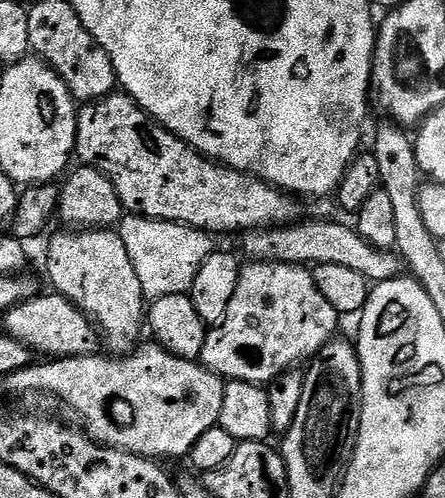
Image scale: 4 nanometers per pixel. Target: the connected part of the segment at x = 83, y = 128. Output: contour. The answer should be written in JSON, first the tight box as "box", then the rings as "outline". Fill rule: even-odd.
{"box":[75,92,302,236],"outline":[[[124,92],[108,94],[106,98],[101,98],[98,102],[85,104],[80,107],[77,115],[77,148],[75,154],[78,159],[81,157],[79,159],[80,165],[102,170],[107,175],[111,180],[111,184],[115,184],[115,192],[119,192],[119,200],[126,211],[132,212],[134,215],[141,215],[144,218],[177,222],[179,225],[203,230],[210,236],[218,236],[217,234],[233,234],[236,230],[248,232],[250,230],[267,230],[275,226],[292,226],[302,217],[300,206],[302,203],[294,195],[286,194],[285,191],[269,185],[268,182],[262,182],[261,179],[253,177],[252,174],[244,174],[238,170],[232,170],[230,166],[222,166],[221,163],[206,158],[204,154],[198,154],[183,139],[176,138],[168,128],[159,125],[149,113],[137,105],[137,101],[134,98],[129,97]]]}

